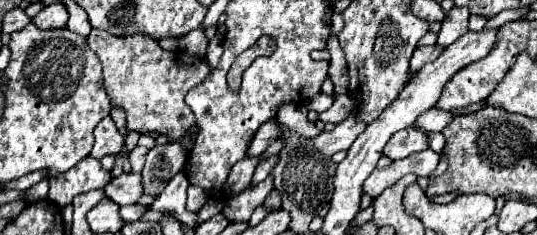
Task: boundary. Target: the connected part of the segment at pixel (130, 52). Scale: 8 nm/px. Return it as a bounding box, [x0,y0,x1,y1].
[87,28,211,140]

